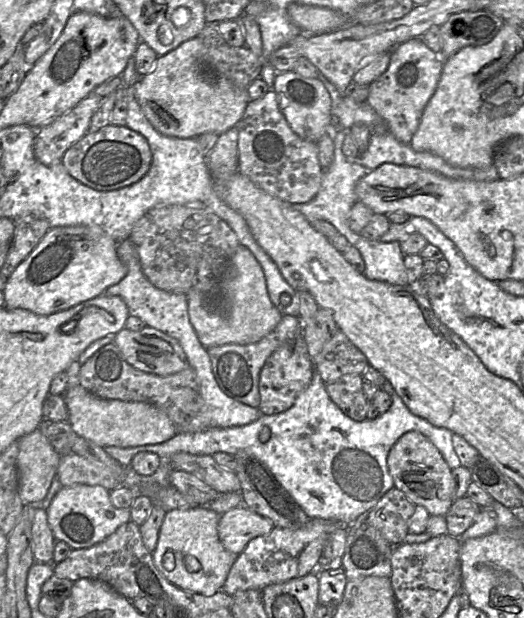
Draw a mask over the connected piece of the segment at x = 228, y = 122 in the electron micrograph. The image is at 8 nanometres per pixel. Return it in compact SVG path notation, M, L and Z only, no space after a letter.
M200 37L188 40L175 50L158 57L154 69L134 85L135 98L145 117L162 135L181 139L198 138L206 133L221 136L241 121L250 102L247 89L240 89L227 80L212 81L206 77L201 69L204 55L205 48Z

